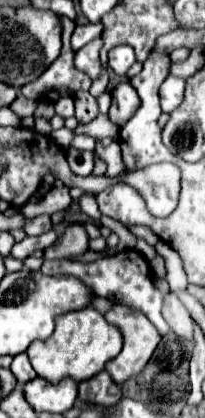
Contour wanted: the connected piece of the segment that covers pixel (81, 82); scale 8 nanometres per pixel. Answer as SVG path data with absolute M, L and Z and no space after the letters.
M63 16L61 26L63 26L63 50L59 58L35 82L25 84L21 88L23 96L33 98L33 100L57 102L63 96L73 96L79 90L89 90L91 78L73 66L75 50L71 48L69 40L71 40L71 32L75 24L73 20Z

